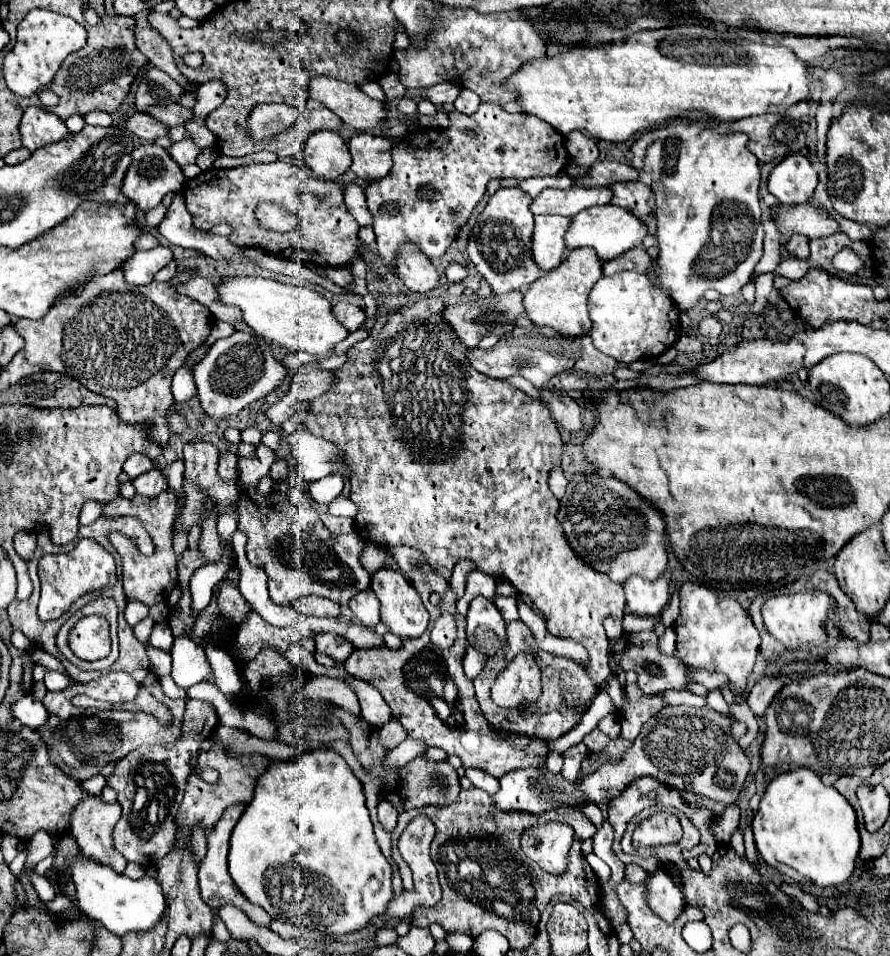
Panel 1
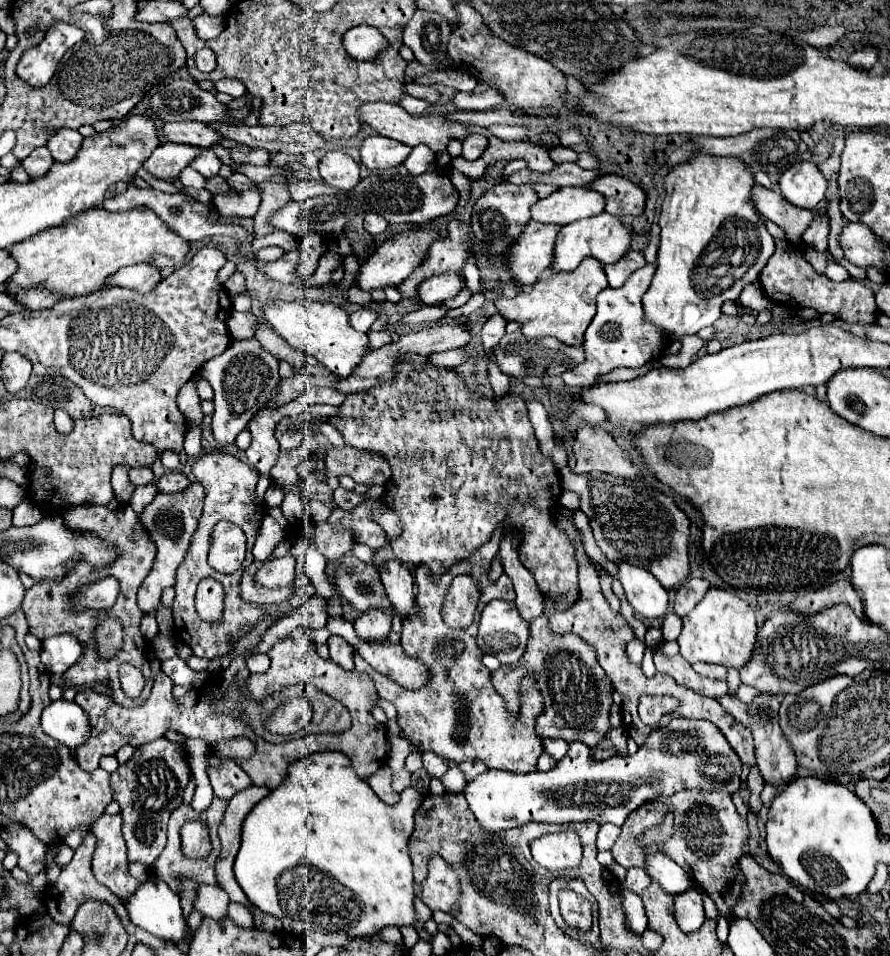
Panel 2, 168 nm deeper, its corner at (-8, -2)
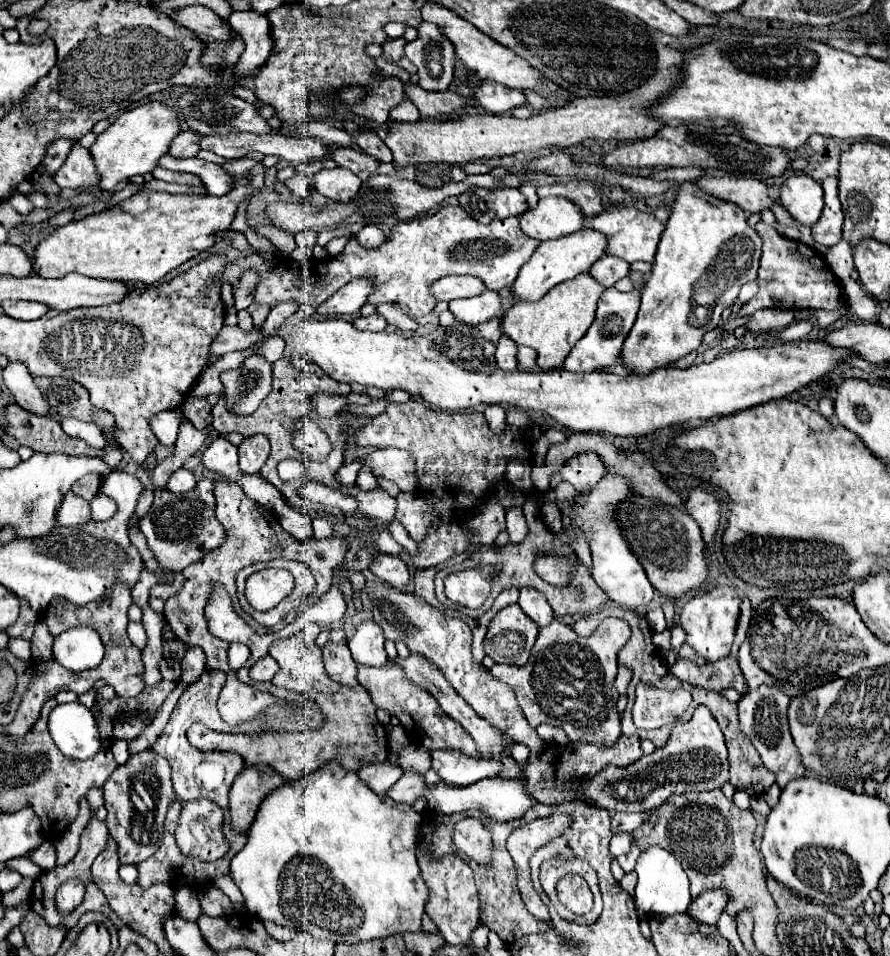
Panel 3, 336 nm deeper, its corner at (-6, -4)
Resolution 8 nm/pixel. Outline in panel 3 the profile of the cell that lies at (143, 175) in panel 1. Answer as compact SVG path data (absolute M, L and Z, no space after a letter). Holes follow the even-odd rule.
M182 131L174 141L172 141L172 151L168 151L172 157L180 157L180 159L188 159L194 157L200 151L200 139L202 135L196 131Z

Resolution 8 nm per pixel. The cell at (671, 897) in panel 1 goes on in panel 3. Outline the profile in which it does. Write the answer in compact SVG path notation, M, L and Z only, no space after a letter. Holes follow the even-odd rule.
M724 889L704 891L696 901L692 901L688 915L692 915L692 919L700 919L700 923L716 925L718 917L722 915L722 911L728 905L728 901L730 901L730 895Z

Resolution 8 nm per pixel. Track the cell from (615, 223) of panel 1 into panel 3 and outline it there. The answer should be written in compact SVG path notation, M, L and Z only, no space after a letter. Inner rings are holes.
M580 229L572 235L566 235L564 239L540 243L536 247L534 255L520 269L520 273L512 285L512 295L520 301L542 299L550 287L554 287L562 281L574 279L580 273L586 273L592 267L592 263L604 255L606 245L608 245L608 241L604 239L604 235L600 235L598 231L592 231L592 229Z

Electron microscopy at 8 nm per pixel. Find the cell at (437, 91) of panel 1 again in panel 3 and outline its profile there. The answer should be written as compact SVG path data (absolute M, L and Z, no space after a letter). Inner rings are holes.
M480 81L474 87L474 97L486 111L492 111L496 115L508 113L526 103L526 97L522 91L510 89L500 83L492 83L492 81Z

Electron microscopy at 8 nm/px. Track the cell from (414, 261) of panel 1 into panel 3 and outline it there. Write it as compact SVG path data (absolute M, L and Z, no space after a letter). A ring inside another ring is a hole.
M458 275L458 277L444 277L432 285L432 295L438 301L452 301L462 297L476 297L486 289L486 285L472 275Z

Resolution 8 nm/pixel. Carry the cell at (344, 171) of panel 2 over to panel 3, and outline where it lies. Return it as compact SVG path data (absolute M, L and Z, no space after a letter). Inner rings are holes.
M342 167L322 169L314 175L314 187L320 195L336 203L350 203L360 189L360 179Z

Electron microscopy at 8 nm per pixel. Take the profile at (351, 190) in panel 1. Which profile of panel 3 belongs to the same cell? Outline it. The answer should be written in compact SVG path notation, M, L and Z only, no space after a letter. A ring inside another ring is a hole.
M366 225L362 227L362 231L354 237L364 249L378 249L384 241L386 241L386 235L382 229L378 227L372 227L372 225Z

